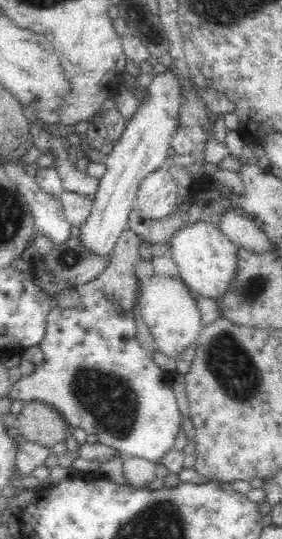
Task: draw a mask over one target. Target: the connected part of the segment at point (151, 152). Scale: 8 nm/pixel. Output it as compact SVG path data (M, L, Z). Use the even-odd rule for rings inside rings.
M167 69L157 73L146 88L147 96L125 123L119 140L114 142L111 153L105 160L106 172L99 179L92 209L86 221L80 225L78 239L93 254L109 256L123 230L128 228L128 218L133 210L136 194L143 178L150 172L167 166L165 158L171 155L170 142L178 124L182 86Z

